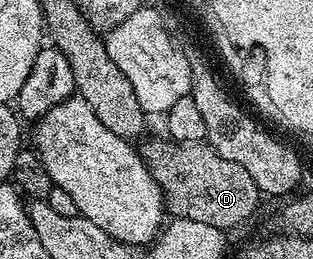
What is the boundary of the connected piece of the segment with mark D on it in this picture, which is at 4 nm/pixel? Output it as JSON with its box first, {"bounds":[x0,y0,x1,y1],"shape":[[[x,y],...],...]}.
{"bounds":[142,139,262,231],"shape":[[[171,139],[148,141],[142,145],[144,166],[150,171],[158,187],[164,192],[164,208],[172,217],[194,219],[231,231],[235,225],[248,221],[256,213],[262,194],[258,183],[238,163],[222,159],[211,145],[201,143],[178,143]]]}

